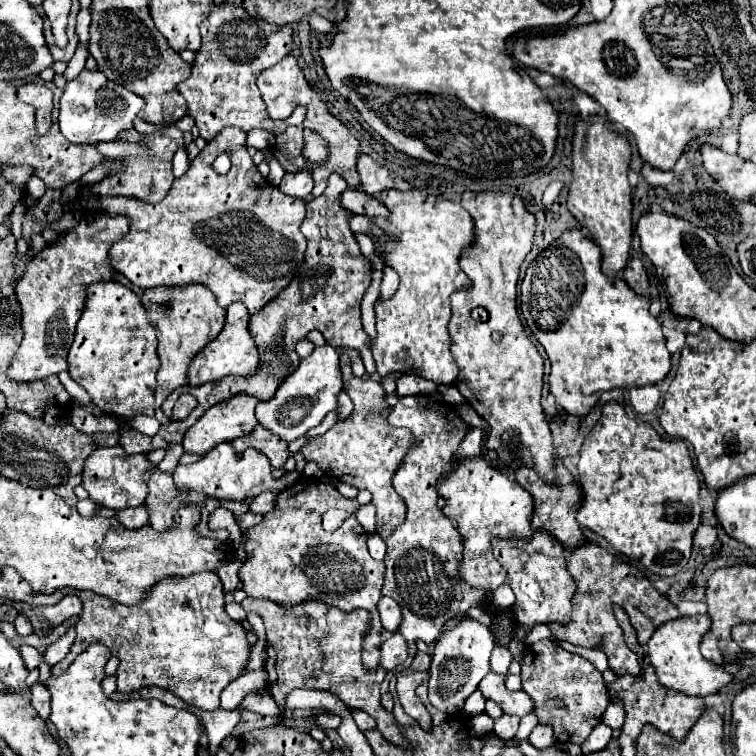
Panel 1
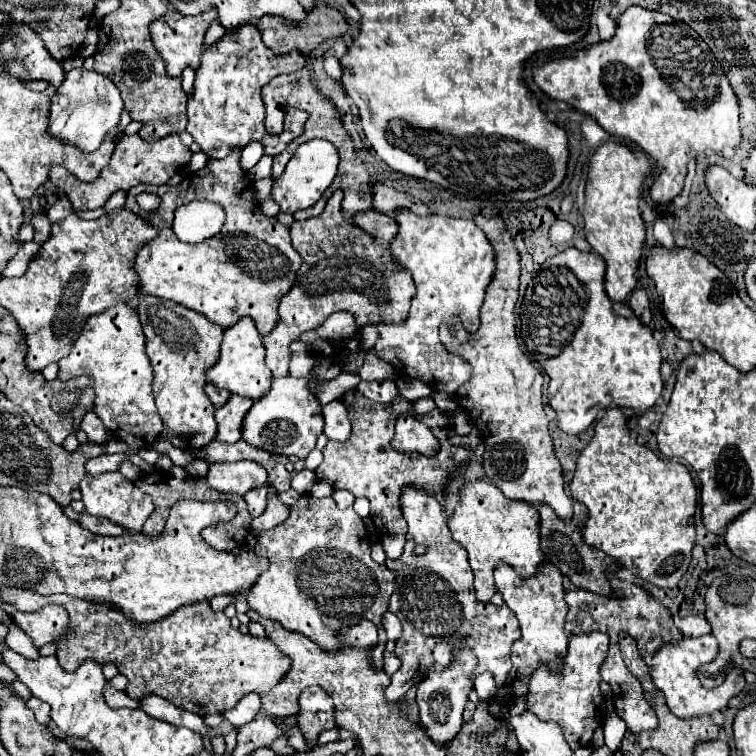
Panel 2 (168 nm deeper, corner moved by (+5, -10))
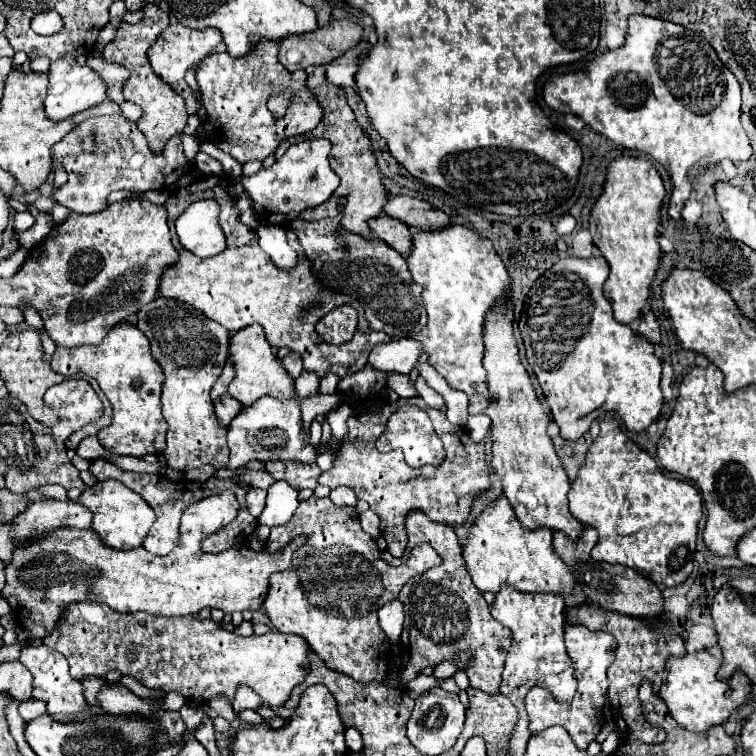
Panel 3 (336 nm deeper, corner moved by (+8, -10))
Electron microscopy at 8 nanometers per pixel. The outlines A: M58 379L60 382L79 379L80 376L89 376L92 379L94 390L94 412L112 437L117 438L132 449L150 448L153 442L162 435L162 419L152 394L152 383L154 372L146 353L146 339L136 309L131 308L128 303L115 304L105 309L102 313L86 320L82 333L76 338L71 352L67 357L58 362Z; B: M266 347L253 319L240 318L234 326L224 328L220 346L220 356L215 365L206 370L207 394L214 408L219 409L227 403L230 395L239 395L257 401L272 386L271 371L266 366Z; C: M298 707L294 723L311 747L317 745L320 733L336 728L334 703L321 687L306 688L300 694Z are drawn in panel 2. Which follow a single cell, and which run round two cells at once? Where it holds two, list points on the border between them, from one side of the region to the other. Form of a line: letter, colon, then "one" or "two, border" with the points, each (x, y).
A: one
B: two, border (206, 383), (208, 382), (223, 388), (230, 394)
C: one

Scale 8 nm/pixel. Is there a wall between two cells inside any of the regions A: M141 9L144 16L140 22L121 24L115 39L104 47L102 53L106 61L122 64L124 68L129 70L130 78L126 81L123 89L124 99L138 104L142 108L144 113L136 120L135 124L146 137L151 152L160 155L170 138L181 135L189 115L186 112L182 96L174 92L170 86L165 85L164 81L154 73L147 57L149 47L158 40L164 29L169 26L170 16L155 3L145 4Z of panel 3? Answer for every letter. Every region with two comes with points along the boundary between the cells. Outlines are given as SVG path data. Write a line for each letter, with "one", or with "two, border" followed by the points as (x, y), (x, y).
A: one

